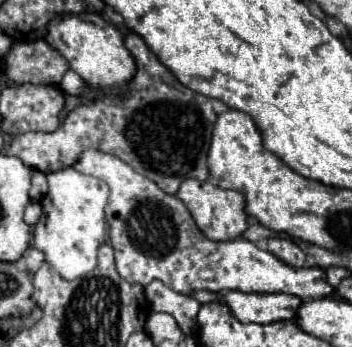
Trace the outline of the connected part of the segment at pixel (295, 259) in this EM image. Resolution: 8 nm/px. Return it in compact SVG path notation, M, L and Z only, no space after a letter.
M282 237L268 239L268 251L274 253L286 265L292 265L292 267L302 267L304 265L304 257L306 257L304 251L290 239L282 239Z

